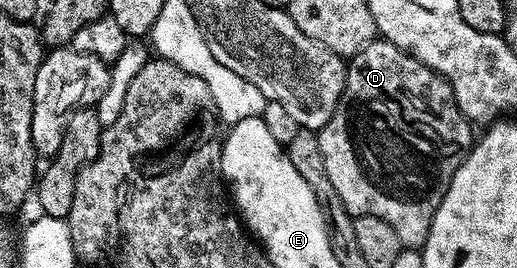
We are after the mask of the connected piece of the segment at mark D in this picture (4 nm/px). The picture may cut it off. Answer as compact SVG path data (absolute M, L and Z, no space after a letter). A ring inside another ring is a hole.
M377 38L347 61L344 92L330 122L319 129L318 135L326 178L330 178L330 186L334 186L345 210L353 218L382 218L382 222L398 233L404 248L420 250L454 174L472 150L472 131L473 125L460 113L452 88L440 75L415 60L409 52Z

